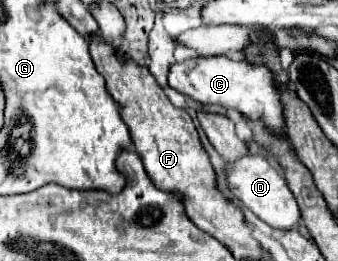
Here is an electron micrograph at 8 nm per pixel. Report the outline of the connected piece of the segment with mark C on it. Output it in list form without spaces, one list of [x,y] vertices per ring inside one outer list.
[[[226,55],[216,57],[192,57],[182,63],[174,63],[168,73],[168,85],[178,93],[190,97],[198,105],[218,105],[224,109],[234,109],[242,117],[252,121],[262,121],[264,129],[276,137],[288,137],[286,117],[282,103],[282,89],[276,75],[268,65],[250,63],[246,57],[234,61]]]

